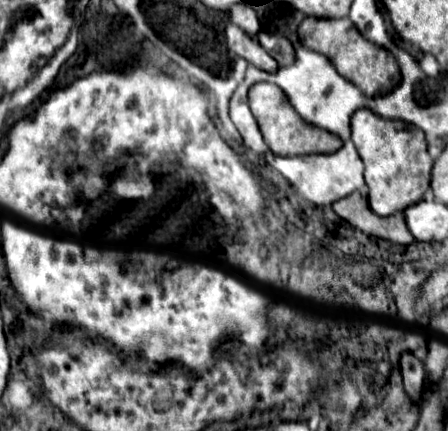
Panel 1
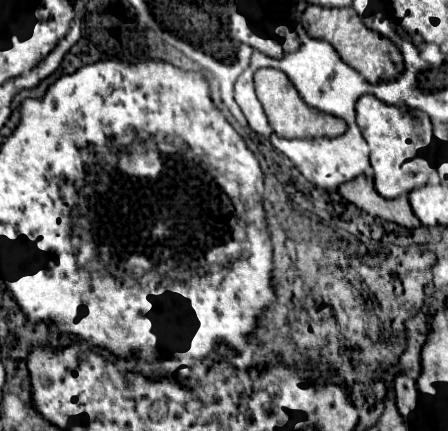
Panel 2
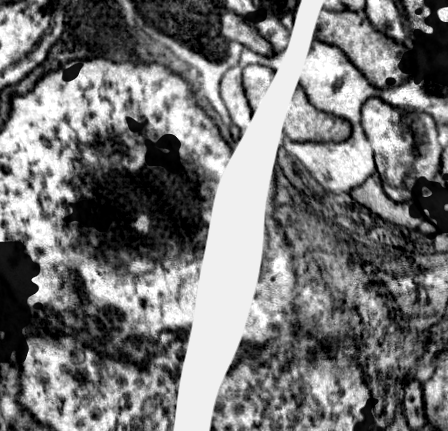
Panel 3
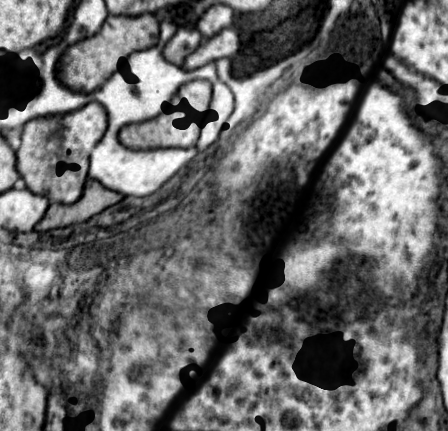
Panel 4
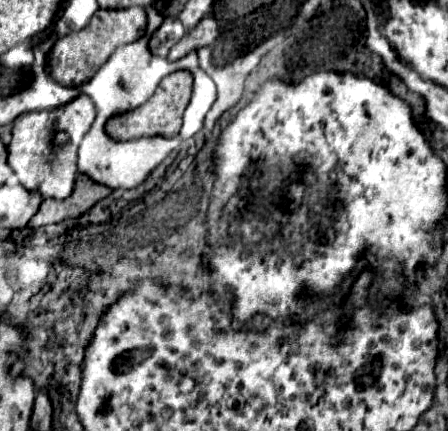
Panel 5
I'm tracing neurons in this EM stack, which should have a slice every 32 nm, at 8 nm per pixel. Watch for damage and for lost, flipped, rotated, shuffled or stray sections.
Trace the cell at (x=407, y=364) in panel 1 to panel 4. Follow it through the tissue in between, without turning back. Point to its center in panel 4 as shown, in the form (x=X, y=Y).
(x=54, y=428)

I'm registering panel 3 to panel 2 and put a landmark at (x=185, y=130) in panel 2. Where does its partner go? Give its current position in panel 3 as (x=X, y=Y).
(x=167, y=124)

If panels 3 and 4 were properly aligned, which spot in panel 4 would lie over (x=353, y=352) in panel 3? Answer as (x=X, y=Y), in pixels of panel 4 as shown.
(x=127, y=353)

